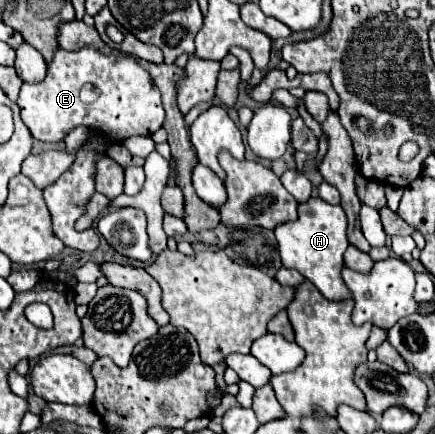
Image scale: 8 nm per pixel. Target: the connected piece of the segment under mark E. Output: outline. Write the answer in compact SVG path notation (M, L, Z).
M84 46L76 52L56 48L48 70L42 82L22 84L20 96L16 102L22 110L22 122L28 126L30 134L42 142L62 142L66 134L76 126L86 126L98 130L102 136L112 140L126 140L130 136L150 136L154 134L164 120L160 90L152 82L150 74L128 54L102 54L96 46Z

